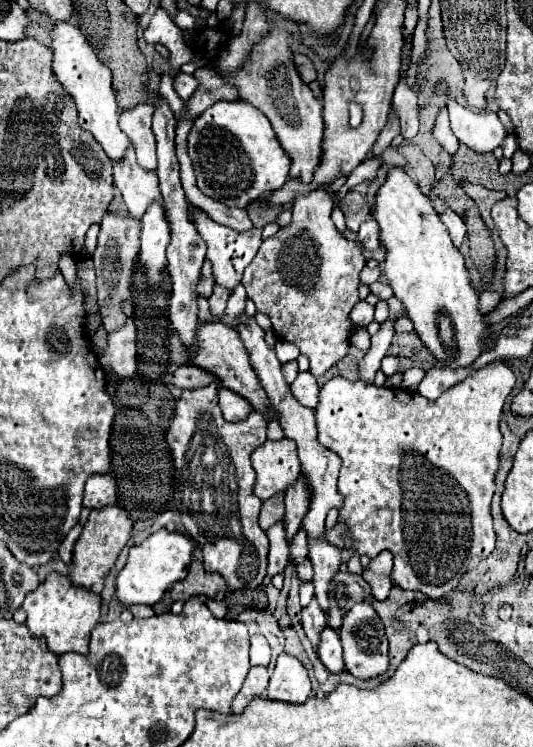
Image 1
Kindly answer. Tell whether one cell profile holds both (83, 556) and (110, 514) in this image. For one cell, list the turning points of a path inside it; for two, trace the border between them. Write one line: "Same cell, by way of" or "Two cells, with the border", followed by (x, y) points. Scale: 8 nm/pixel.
Same cell, by way of (98, 536)

